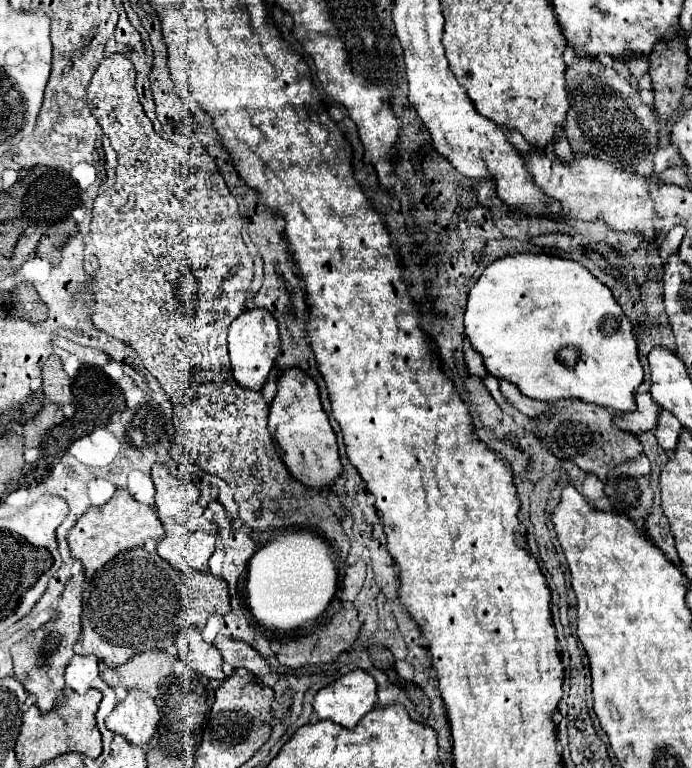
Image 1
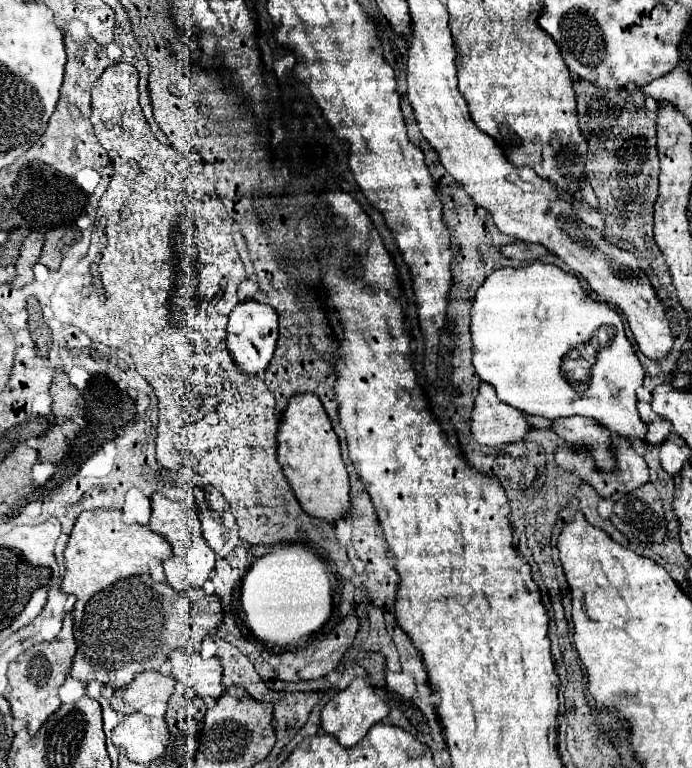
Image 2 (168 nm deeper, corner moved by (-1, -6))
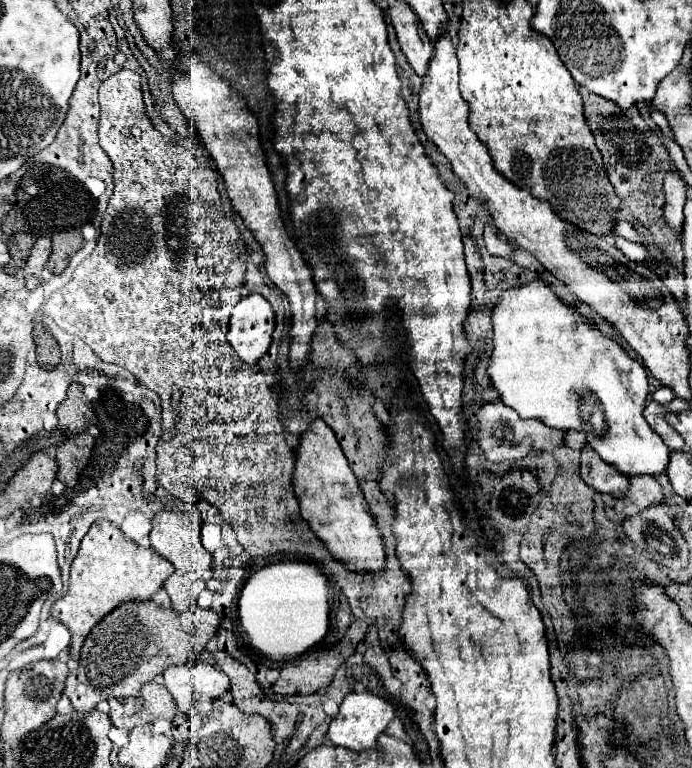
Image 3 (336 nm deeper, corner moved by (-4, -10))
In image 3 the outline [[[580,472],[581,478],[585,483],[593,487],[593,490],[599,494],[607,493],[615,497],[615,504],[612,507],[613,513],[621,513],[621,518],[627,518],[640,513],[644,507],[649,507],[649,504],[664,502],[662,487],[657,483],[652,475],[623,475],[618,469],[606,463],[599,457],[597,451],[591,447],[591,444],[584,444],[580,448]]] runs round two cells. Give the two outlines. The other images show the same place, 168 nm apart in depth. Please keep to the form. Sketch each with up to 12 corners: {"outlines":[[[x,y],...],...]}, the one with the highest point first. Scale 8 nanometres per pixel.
{"outlines":[[[591,444],[580,448],[583,481],[618,498],[629,476],[603,461]],[[630,475],[626,495],[615,499],[613,513],[627,518],[649,504],[664,502],[652,475]]]}

